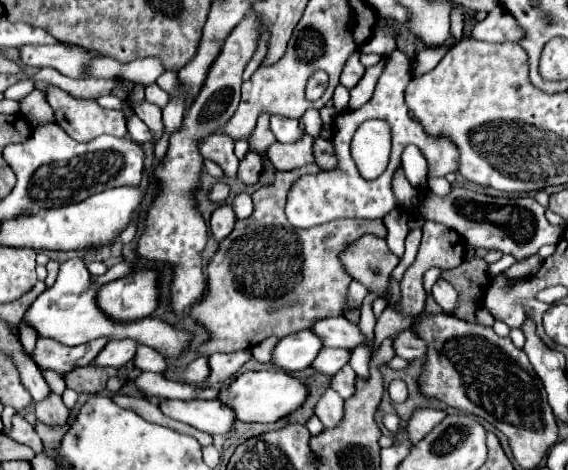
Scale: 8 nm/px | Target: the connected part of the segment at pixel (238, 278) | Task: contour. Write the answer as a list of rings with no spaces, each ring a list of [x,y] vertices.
[[[309,164],[293,172],[277,172],[277,180],[271,186],[259,188],[253,192],[253,206],[255,212],[247,220],[237,220],[235,230],[231,236],[227,236],[211,260],[211,264],[205,268],[207,272],[207,290],[205,296],[191,306],[191,316],[201,322],[211,332],[211,342],[203,344],[199,348],[201,354],[213,354],[213,352],[235,352],[235,350],[247,350],[257,346],[269,336],[289,336],[293,332],[311,328],[317,320],[331,318],[331,316],[343,316],[347,308],[347,292],[351,278],[345,270],[345,266],[339,260],[339,254],[359,240],[363,234],[373,234],[385,238],[387,228],[383,226],[382,219],[337,219],[335,222],[315,226],[309,230],[293,228],[285,216],[285,202],[291,186],[305,174],[317,174],[323,168]]]

